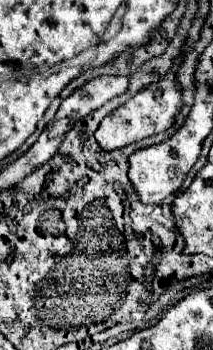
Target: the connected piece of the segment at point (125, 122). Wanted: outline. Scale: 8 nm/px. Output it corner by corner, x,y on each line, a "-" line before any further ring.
162,78
158,84
144,88
138,92
130,102
122,104
118,110
114,110
110,116
106,116
98,130
96,130
96,140
102,150
116,150
122,146
128,146
132,142
138,142
142,138
160,134
174,124
174,116
182,110
182,90
176,86
174,78

